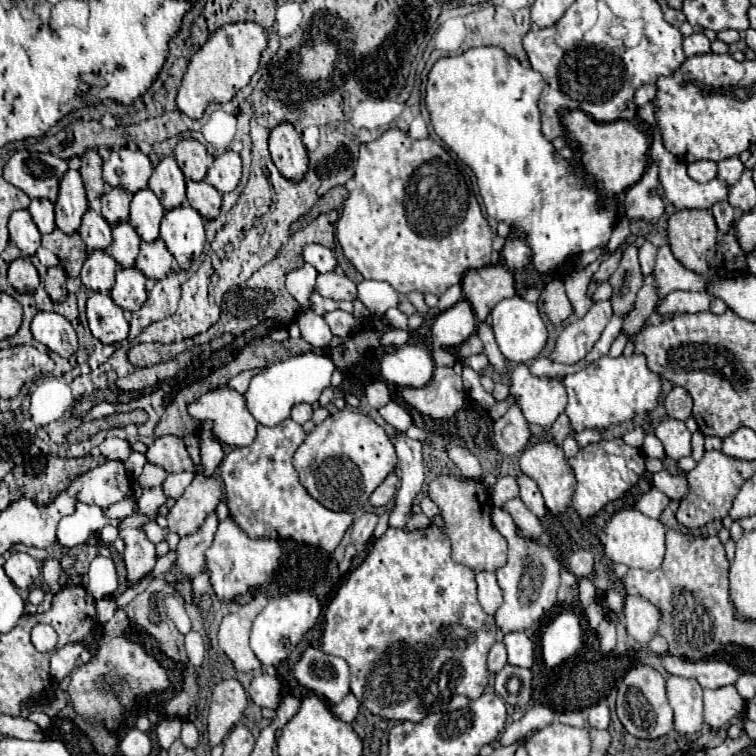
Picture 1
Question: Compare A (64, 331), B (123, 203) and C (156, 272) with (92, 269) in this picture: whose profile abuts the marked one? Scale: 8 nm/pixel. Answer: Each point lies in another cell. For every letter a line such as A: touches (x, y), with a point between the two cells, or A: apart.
A: apart
B: apart
C: apart

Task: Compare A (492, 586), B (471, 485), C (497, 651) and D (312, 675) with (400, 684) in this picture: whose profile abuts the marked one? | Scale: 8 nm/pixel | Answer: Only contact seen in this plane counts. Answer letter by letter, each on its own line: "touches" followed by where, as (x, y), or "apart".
A: touches (477, 598)
B: touches (453, 558)
C: touches (486, 660)
D: touches (345, 661)

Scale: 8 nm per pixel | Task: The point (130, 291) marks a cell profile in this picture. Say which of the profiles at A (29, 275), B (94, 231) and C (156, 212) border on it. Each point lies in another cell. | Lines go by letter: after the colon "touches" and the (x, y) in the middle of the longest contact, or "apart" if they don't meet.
A: apart
B: apart
C: apart

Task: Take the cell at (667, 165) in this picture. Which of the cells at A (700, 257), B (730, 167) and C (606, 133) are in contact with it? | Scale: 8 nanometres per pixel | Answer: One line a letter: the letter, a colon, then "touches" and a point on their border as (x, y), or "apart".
A: touches (694, 210)
B: touches (723, 179)
C: touches (648, 153)

